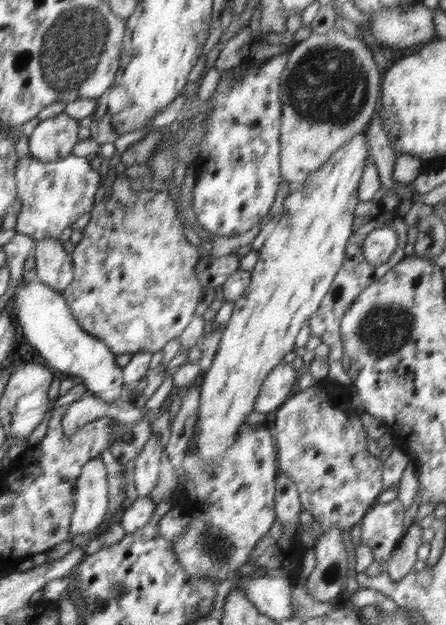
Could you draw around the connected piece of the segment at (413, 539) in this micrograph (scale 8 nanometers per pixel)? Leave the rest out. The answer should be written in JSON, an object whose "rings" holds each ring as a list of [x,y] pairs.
{"rings":[[[418,522],[408,523],[410,528],[405,530],[405,534],[393,550],[391,559],[386,563],[385,571],[393,582],[397,583],[408,574],[417,561],[416,555],[421,545],[422,528]]]}

